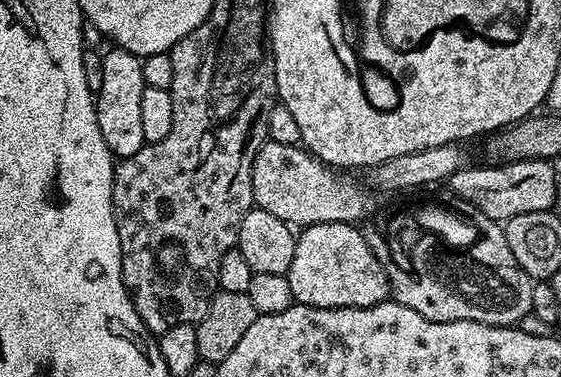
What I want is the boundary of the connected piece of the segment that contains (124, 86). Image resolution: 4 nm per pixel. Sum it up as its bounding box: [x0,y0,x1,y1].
[95,46,146,157]

